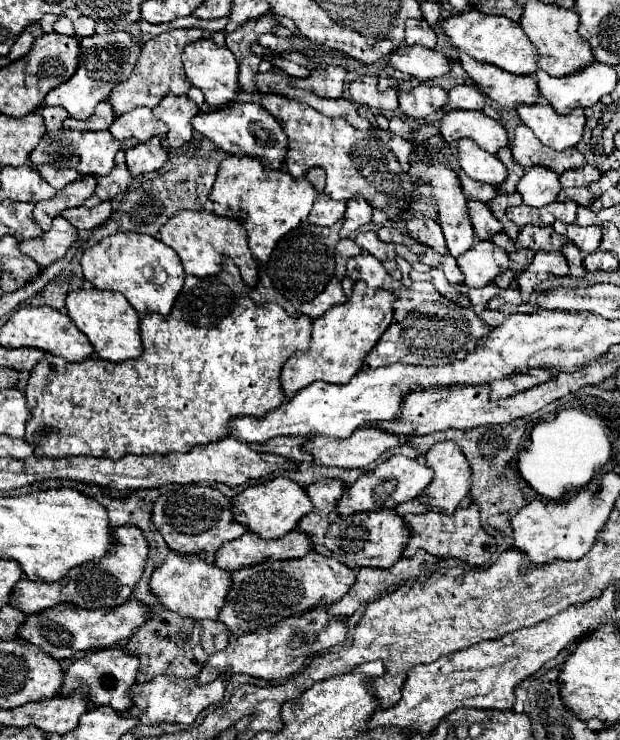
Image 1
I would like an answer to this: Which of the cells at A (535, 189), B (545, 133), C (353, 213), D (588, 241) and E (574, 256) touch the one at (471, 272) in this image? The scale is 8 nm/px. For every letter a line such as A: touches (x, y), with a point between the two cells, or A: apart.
A: apart
B: apart
C: apart
D: apart
E: apart

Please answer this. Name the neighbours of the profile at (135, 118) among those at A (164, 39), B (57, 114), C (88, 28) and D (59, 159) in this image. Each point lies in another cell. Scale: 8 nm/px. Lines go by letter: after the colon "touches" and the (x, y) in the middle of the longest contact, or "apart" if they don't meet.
A: touches (128, 111)
B: apart
C: apart
D: touches (121, 140)

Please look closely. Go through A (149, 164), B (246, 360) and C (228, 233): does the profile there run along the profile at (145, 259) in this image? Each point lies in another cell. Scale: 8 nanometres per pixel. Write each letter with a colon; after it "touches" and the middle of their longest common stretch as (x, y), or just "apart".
A: apart
B: touches (172, 304)
C: touches (175, 252)

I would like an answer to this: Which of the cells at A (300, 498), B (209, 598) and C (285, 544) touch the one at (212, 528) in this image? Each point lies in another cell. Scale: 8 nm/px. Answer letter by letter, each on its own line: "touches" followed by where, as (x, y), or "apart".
A: touches (237, 519)
B: touches (194, 553)
C: touches (226, 543)

